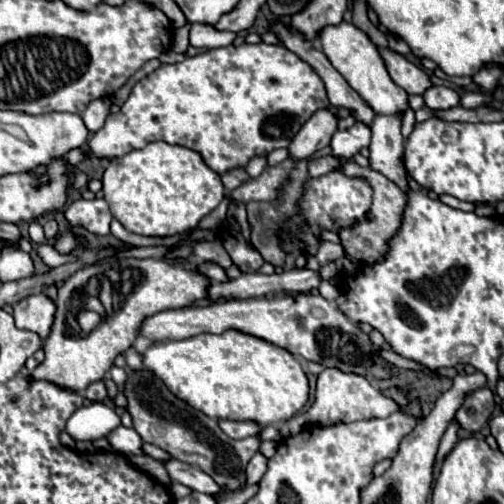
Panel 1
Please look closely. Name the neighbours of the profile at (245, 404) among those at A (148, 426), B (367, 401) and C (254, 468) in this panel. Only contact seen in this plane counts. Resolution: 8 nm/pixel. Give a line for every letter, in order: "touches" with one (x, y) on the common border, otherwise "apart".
A: touches (178, 396)
B: touches (290, 418)
C: apart

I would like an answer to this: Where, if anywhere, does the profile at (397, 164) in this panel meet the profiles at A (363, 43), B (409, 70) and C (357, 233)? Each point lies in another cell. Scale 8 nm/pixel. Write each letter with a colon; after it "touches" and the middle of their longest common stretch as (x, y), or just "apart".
A: touches (389, 113)
B: apart
C: touches (388, 178)

